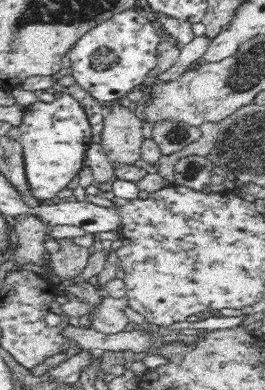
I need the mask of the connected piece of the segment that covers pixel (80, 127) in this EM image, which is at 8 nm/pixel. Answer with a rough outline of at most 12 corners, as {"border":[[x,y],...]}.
{"border":[[67,93],[27,106],[18,125],[28,193],[55,197],[93,137]]}

